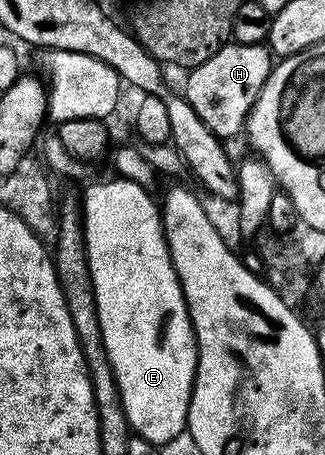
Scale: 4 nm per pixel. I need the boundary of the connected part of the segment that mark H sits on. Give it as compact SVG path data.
M229 41L186 74L183 96L208 130L221 133L232 119L244 124L272 68L273 54L266 44Z

